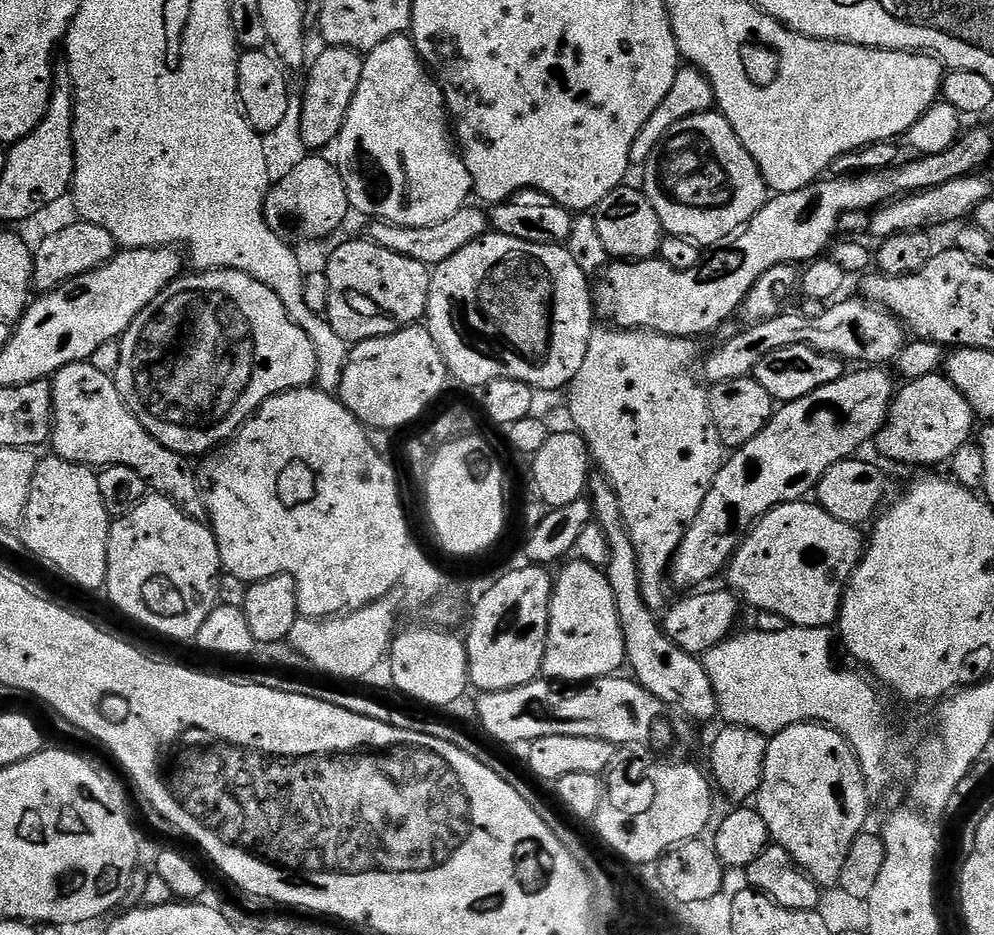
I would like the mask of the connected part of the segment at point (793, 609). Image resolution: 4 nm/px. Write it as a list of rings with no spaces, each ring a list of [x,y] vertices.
[[[815,502],[783,504],[770,510],[752,528],[740,543],[740,549],[732,555],[726,569],[727,587],[735,592],[745,605],[757,613],[770,611],[780,614],[794,628],[828,628],[840,619],[840,607],[848,580],[864,557],[865,537],[860,537],[859,527],[838,522],[826,514]]]

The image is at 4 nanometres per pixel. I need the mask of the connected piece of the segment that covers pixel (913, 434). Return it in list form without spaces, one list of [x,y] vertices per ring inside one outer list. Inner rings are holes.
[[[937,374],[935,376],[927,376],[926,378],[918,378],[917,380],[909,380],[897,391],[893,401],[892,409],[888,412],[888,418],[884,422],[884,427],[880,429],[879,434],[874,437],[874,445],[885,456],[888,460],[893,460],[896,464],[944,464],[947,465],[951,461],[954,454],[958,454],[961,446],[966,446],[974,436],[974,428],[972,432],[972,420],[974,421],[974,413],[970,402],[966,402],[966,398],[962,398],[960,393],[955,386],[948,381],[947,375]]]

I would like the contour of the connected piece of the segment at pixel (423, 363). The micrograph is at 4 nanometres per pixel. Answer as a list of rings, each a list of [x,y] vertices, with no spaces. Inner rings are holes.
[[[427,327],[403,328],[389,336],[379,336],[351,345],[346,370],[342,374],[342,386],[338,393],[340,403],[354,413],[361,424],[372,430],[397,430],[412,424],[444,392],[450,373],[444,365],[442,354],[429,334]]]

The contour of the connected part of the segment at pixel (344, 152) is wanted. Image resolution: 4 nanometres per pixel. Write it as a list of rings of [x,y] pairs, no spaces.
[[[411,35],[395,36],[378,47],[371,49],[364,56],[364,69],[362,70],[362,82],[358,82],[358,90],[350,102],[348,117],[344,119],[344,125],[339,136],[334,141],[334,163],[340,169],[340,177],[346,186],[348,202],[353,213],[361,212],[364,216],[372,216],[373,221],[397,224],[398,226],[434,226],[438,222],[446,222],[458,210],[469,203],[468,196],[473,195],[470,170],[466,170],[464,158],[460,155],[457,145],[454,143],[453,133],[450,131],[450,117],[444,107],[444,96],[440,92],[440,86],[430,75],[425,63],[416,53],[416,45],[413,44]]]

